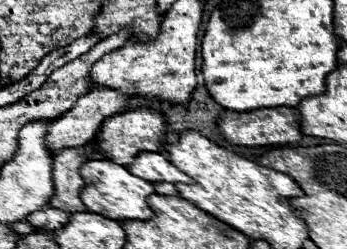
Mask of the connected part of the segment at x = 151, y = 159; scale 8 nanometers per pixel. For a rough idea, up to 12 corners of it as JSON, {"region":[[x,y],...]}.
{"region":[[139,153],[129,171],[149,183],[193,183],[161,153]]}

